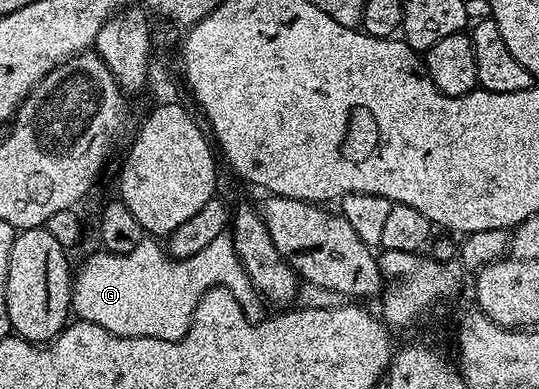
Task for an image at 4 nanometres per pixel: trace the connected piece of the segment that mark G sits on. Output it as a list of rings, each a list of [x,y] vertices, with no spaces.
[[[223,234],[214,238],[198,254],[177,260],[168,255],[163,247],[152,238],[146,238],[134,250],[126,254],[114,254],[97,250],[72,281],[72,312],[79,319],[94,322],[102,330],[110,330],[119,336],[145,336],[159,340],[180,340],[190,330],[192,315],[198,306],[200,296],[208,288],[235,286],[237,289],[249,287],[246,270],[240,265],[240,256],[234,250],[231,235]]]

